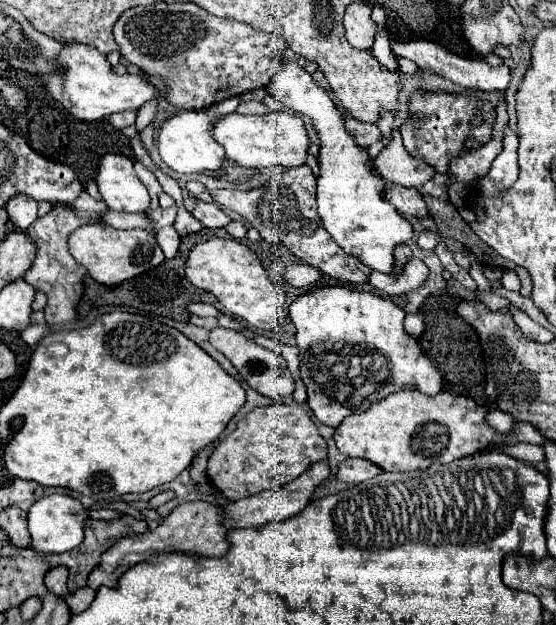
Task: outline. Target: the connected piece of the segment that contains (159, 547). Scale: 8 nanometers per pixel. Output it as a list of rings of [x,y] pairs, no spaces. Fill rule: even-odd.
[[[188,502],[178,508],[174,508],[168,518],[153,530],[143,534],[132,534],[128,538],[118,540],[114,548],[108,548],[102,554],[102,560],[96,570],[90,572],[88,576],[88,586],[98,590],[100,586],[110,586],[116,588],[120,576],[132,568],[138,562],[144,562],[150,558],[150,554],[166,554],[166,552],[194,552],[198,556],[210,556],[218,558],[224,556],[230,548],[226,540],[228,528],[222,524],[222,510],[218,506],[212,506],[208,502]]]

